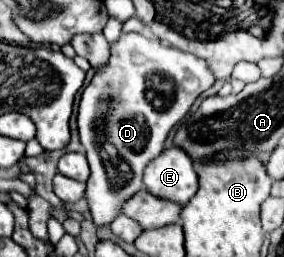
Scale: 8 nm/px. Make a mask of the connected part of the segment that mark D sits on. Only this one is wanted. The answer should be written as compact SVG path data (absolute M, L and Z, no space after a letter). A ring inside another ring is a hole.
M136 32L120 34L118 42L110 46L110 60L102 72L96 72L86 86L78 108L80 142L86 148L90 164L90 178L86 182L86 198L96 226L112 222L120 214L120 206L138 190L144 188L142 172L154 160L164 146L168 132L186 116L194 100L214 84L214 76L206 68L206 62L194 54L174 49L158 38L146 38ZM170 80L174 80L174 100L170 100Z

